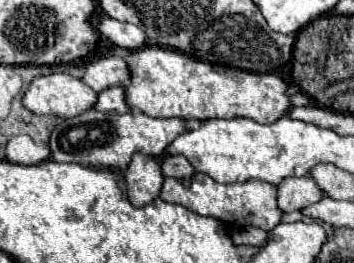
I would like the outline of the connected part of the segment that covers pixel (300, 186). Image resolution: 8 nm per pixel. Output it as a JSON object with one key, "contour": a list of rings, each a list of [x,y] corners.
{"contour":[[[310,176],[286,178],[286,180],[282,180],[282,184],[276,186],[278,208],[284,212],[292,212],[292,210],[310,206],[310,204],[318,202],[322,196],[324,196],[324,192],[318,190],[316,182]]]}

